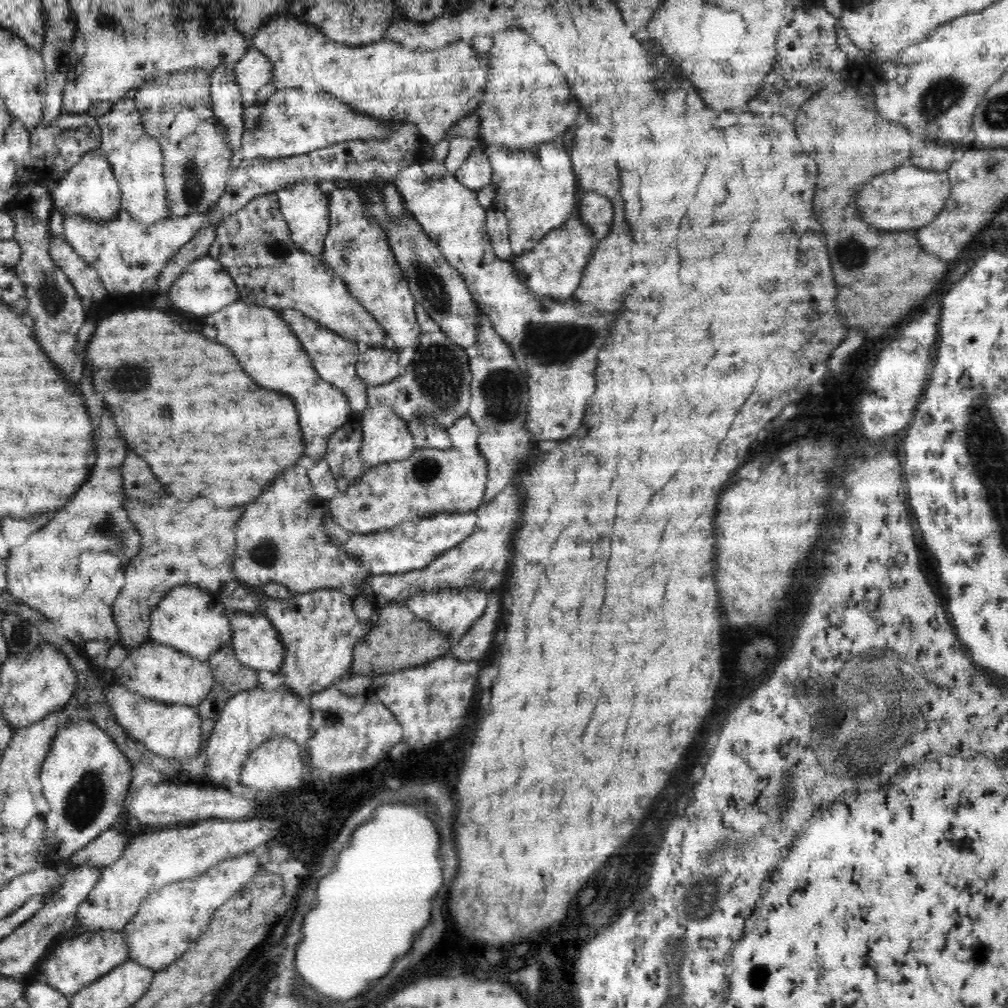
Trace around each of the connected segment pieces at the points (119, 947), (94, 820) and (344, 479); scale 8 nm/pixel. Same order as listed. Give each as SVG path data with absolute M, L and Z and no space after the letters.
M110 929L86 931L71 939L65 939L54 948L54 951L48 952L38 964L38 970L35 971L36 979L48 983L64 994L68 1001L72 1001L81 988L96 982L128 959L128 945L121 931Z
M88 720L61 727L44 758L39 778L49 804L44 836L49 847L47 859L56 857L56 863L68 861L123 818L124 798L133 780L128 758L102 728Z
M352 412L351 417L330 435L324 456L342 492L359 480L371 467L360 457L362 446L360 416L360 412Z

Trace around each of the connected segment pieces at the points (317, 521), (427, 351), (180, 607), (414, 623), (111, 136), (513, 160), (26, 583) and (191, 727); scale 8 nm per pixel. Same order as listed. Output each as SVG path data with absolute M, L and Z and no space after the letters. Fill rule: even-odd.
M305 459L294 464L294 468L284 470L276 476L274 484L254 500L236 524L236 544L233 558L233 576L238 581L251 584L254 587L266 586L270 582L283 584L291 594L304 594L325 588L339 590L350 598L355 598L362 590L362 582L370 574L360 565L358 557L352 557L346 549L336 545L326 533L324 515L328 512L327 503L316 496L316 491L308 476L311 463Z
M415 305L415 315L421 335L413 361L406 368L406 373L396 377L392 382L378 386L367 385L367 406L386 404L407 423L427 414L437 424L449 429L459 418L467 416L471 405L472 373L469 368L469 357L472 352L456 345L422 305Z
M176 586L160 600L151 612L149 638L160 644L171 646L199 661L208 661L220 648L231 644L230 618L220 602L219 593L198 586Z
M390 603L378 611L379 619L375 626L354 646L352 668L348 674L374 678L432 662L432 659L449 652L448 637L438 629L434 629L428 622L418 618L406 604Z
M132 97L122 98L114 103L111 109L98 115L97 121L101 128L100 151L108 159L114 171L121 194L121 208L128 211L142 226L151 226L156 222L166 221L169 214L163 175L163 150L160 143L146 132L141 121L141 114Z
M564 136L554 137L528 150L510 149L502 145L485 144L485 151L492 165L491 183L496 185L493 205L504 210L509 222L510 243L513 256L526 255L551 230L562 226L572 215L577 214L577 180L573 171L571 152L564 147Z
M104 406L102 422L100 422L100 440L98 440L98 462L88 478L88 482L76 492L76 496L64 506L64 510L56 512L54 518L40 530L36 530L26 544L15 546L9 550L7 560L7 586L4 592L10 599L16 599L20 603L28 604L30 608L38 610L40 614L54 625L56 632L64 640L70 641L78 649L88 640L107 640L110 644L120 640L120 629L116 626L116 619L112 618L112 608L125 584L118 584L116 580L124 576L126 566L136 558L140 552L140 534L136 534L136 528L132 521L128 520L128 512L125 510L126 496L120 482L120 466L126 458L126 442L118 434L118 426L110 414L110 410ZM94 554L112 554L120 558L120 568L116 570L116 576L110 576L110 582L102 584L98 588L96 572L88 570L88 564L84 560L94 562ZM98 590L104 592L104 596L98 596Z
M108 686L104 688L106 703L116 716L117 723L130 738L145 745L147 751L167 758L177 760L183 771L196 772L204 779L206 773L206 753L203 753L202 722L199 718L199 707L188 705L168 705L156 702L126 687Z

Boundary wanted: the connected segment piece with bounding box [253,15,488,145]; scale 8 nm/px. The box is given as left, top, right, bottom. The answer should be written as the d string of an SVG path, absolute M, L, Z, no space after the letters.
M274 15L254 34L253 46L272 62L270 84L276 89L295 88L308 93L328 93L356 111L381 121L403 120L415 124L430 145L445 138L446 131L460 118L476 113L488 78L488 56L480 57L468 40L448 43L434 50L410 49L400 43L382 40L353 46L337 43L321 33L321 29L292 15Z

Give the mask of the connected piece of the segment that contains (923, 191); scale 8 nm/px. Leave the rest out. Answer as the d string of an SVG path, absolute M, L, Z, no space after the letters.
M910 163L880 174L864 184L858 194L858 208L862 212L860 217L874 229L918 230L932 222L944 208L944 202L950 198L952 184L948 182L948 178L947 171L924 170Z

